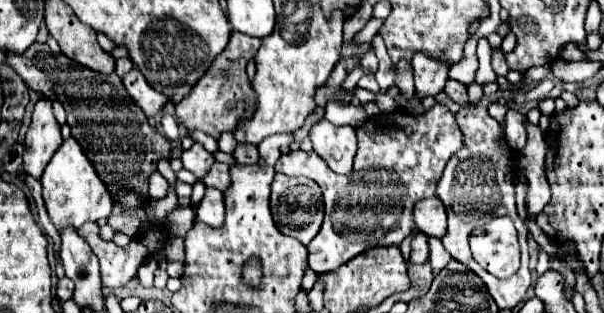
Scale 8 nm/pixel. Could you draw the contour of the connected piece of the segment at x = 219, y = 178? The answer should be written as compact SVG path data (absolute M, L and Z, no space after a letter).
M214 163L212 169L208 171L208 175L202 179L202 183L206 187L218 189L218 191L226 191L230 187L230 167L224 163Z

